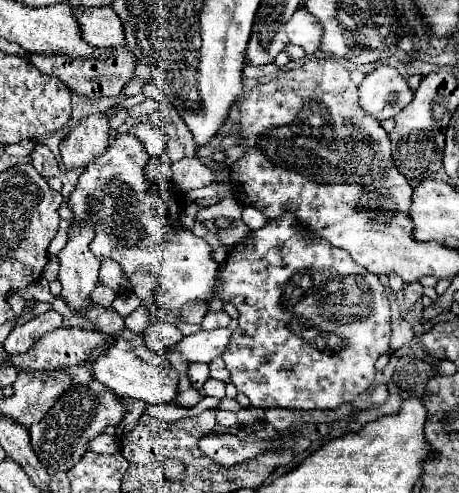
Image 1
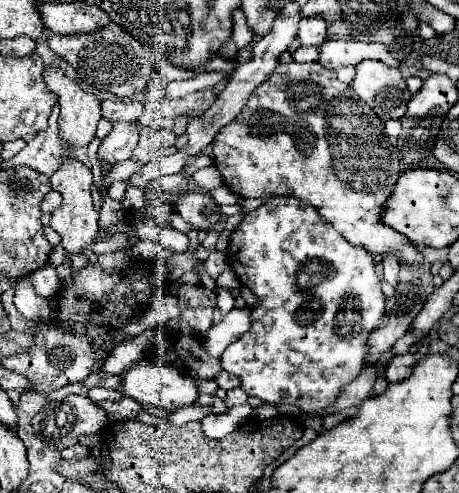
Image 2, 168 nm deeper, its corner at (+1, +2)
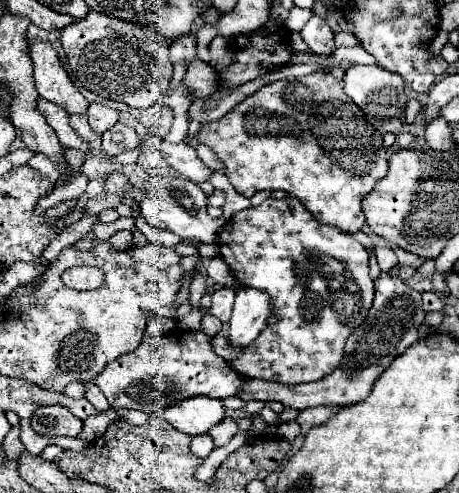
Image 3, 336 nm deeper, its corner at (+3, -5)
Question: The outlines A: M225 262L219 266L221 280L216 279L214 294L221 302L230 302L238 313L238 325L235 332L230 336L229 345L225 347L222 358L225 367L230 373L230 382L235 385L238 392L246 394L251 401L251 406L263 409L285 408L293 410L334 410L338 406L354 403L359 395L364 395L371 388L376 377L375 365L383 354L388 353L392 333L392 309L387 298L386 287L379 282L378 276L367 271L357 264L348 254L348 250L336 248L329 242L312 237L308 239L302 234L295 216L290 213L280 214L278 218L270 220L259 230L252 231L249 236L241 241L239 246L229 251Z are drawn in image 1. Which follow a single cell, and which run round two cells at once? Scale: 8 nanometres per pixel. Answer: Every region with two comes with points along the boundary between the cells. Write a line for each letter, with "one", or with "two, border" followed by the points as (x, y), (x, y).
A: one

